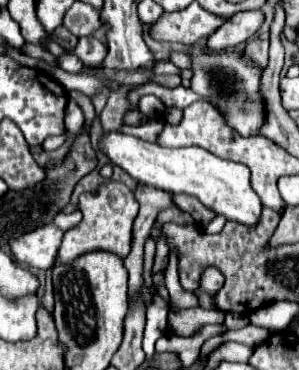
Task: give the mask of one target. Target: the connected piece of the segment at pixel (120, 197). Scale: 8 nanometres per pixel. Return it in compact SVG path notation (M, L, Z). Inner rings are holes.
M106 182L102 184L96 192L84 192L78 202L80 212L84 214L82 222L68 230L64 234L64 240L60 244L58 256L56 256L56 266L58 264L68 264L74 262L76 258L88 254L88 252L112 252L120 258L124 258L130 252L130 236L132 236L132 222L138 214L138 202L134 194L120 182ZM122 190L122 192L114 192Z

